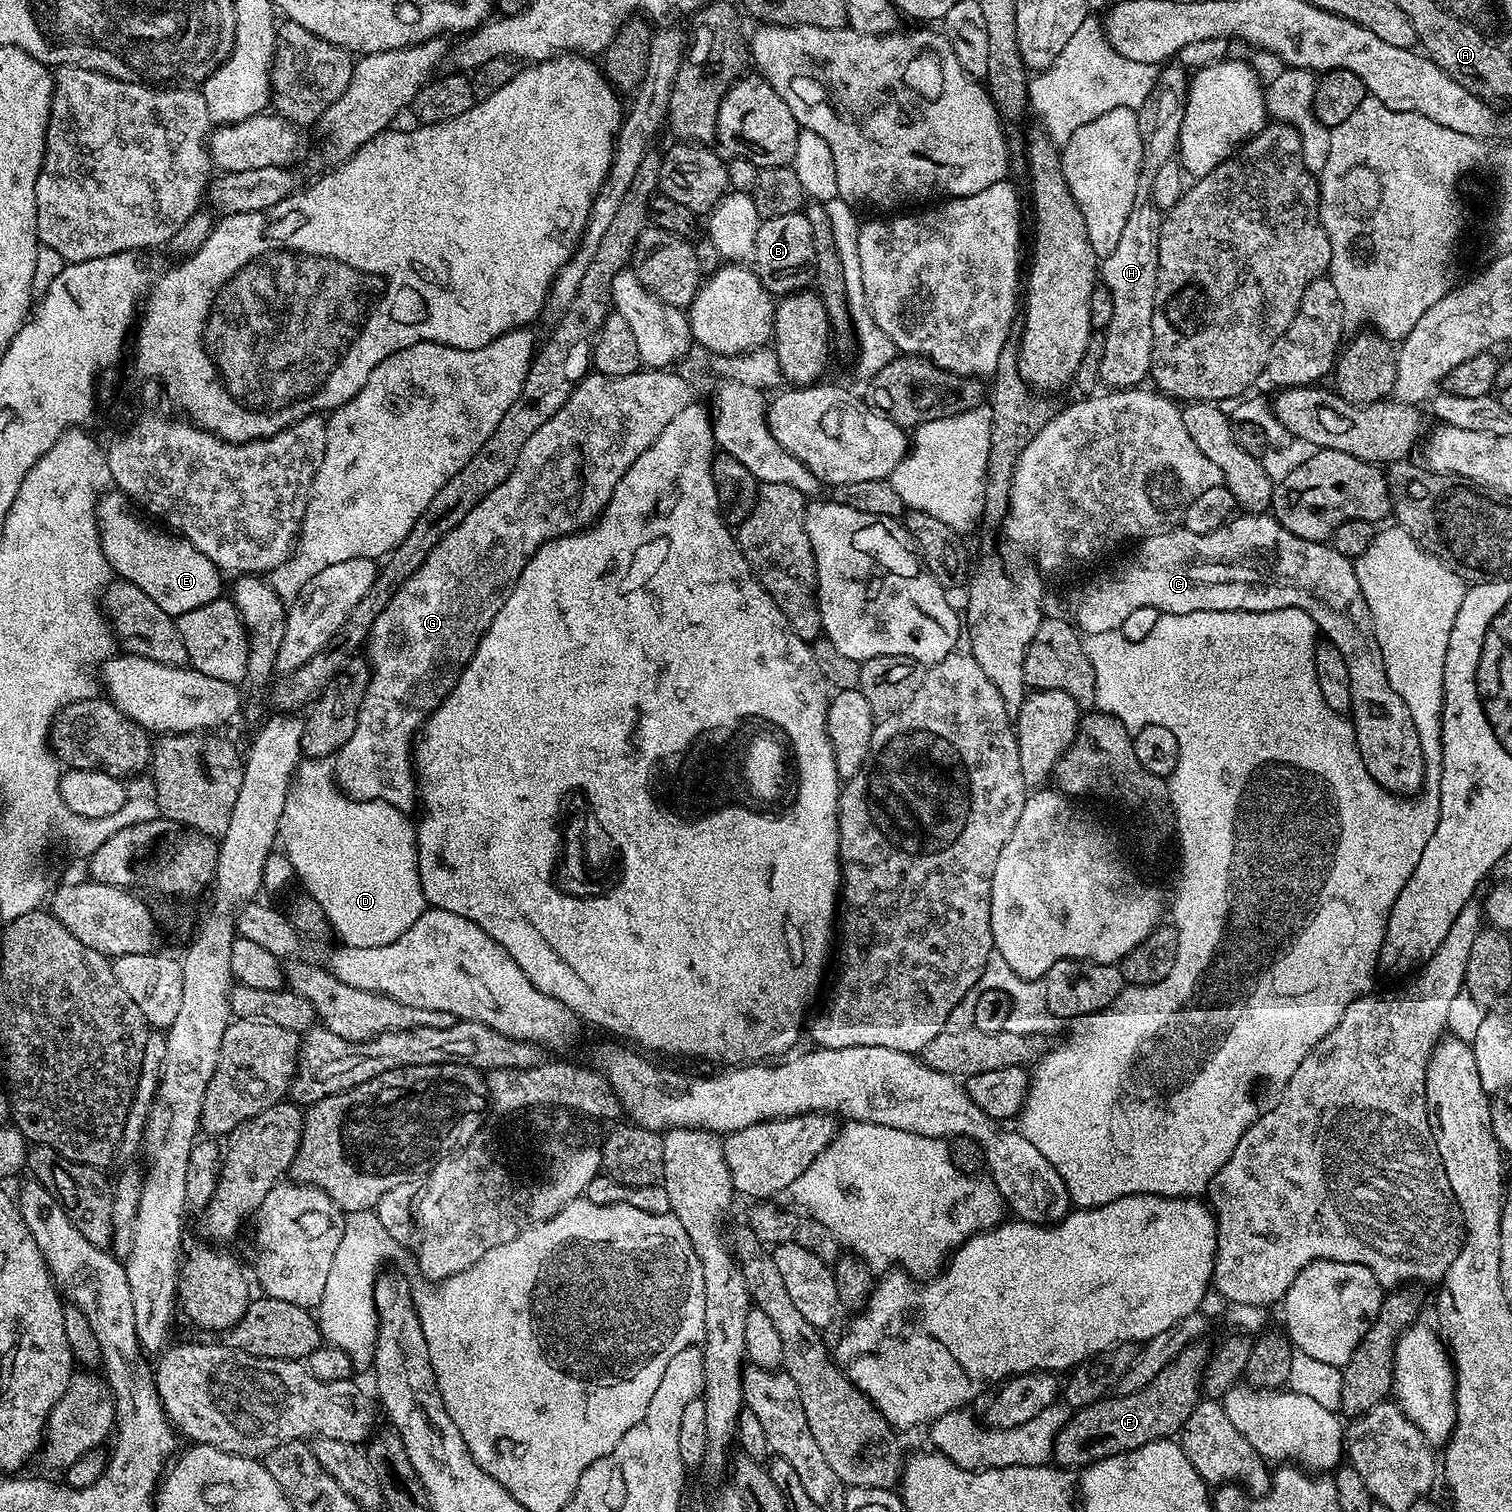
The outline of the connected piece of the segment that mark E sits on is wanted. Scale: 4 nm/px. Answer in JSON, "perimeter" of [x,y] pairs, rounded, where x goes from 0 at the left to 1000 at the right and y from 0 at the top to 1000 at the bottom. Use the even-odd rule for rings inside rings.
{"perimeter":[[[72,324],[63,331],[63,347],[66,351],[66,358],[67,358],[67,365],[70,366],[71,374],[79,383],[85,384],[91,390],[99,393],[110,406],[115,409],[123,406],[123,403],[128,403],[131,401],[136,401],[139,398],[146,396],[146,383],[147,379],[136,366],[132,365],[128,360],[122,357],[118,353],[113,351],[103,352],[101,349],[97,349],[91,342],[89,341],[88,334],[84,328],[79,324]]]}

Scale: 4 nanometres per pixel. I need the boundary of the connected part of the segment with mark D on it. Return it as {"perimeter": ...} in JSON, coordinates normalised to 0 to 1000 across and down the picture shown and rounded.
{"perimeter":[[[204,504],[199,505],[196,509],[196,513],[193,514],[193,519],[190,521],[189,525],[189,533],[187,533],[187,541],[185,542],[185,558],[187,559],[187,563],[188,566],[192,567],[193,575],[195,581],[201,584],[203,592],[214,603],[214,608],[225,618],[224,624],[231,627],[241,627],[242,626],[253,626],[255,623],[261,623],[261,620],[266,620],[274,610],[280,604],[282,596],[280,589],[278,585],[278,579],[276,578],[276,565],[275,564],[275,548],[270,543],[271,540],[268,538],[264,537],[259,532],[256,532],[255,529],[233,529],[232,526],[228,526],[226,524],[224,521],[221,518],[220,514],[217,513],[209,507]]]}

